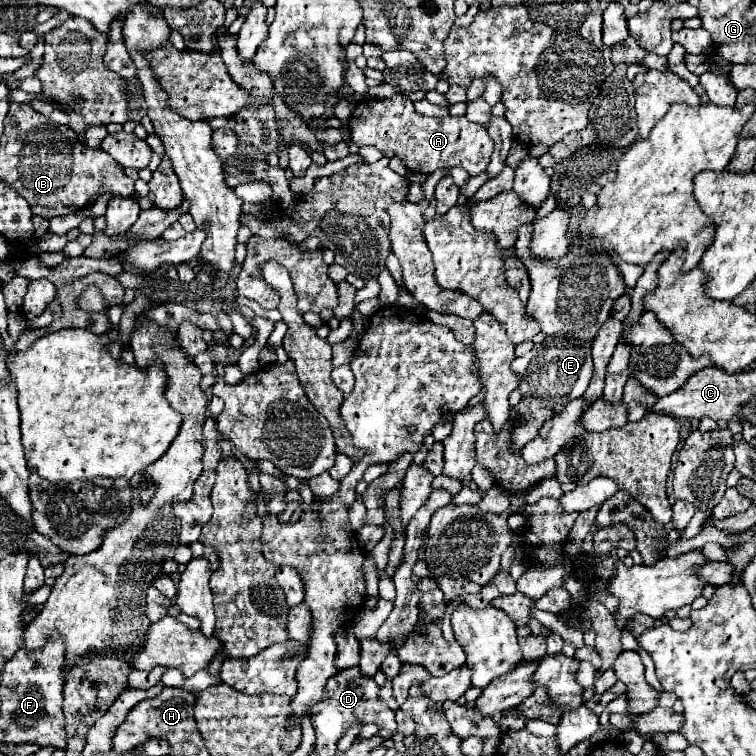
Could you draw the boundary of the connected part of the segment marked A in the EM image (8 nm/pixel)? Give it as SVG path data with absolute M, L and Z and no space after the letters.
M395 93L389 99L361 99L347 119L347 125L351 129L351 141L357 147L373 145L377 149L389 149L407 165L407 169L425 175L447 167L461 167L469 175L479 175L487 169L493 153L493 141L483 125L469 121L465 115L447 115L441 119L421 115L415 111L413 101L401 93Z

